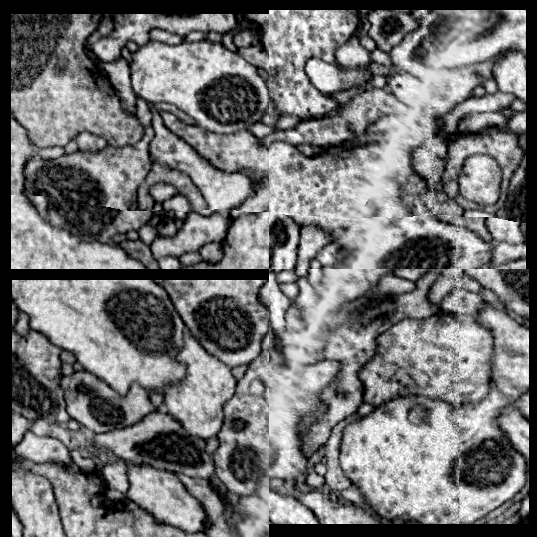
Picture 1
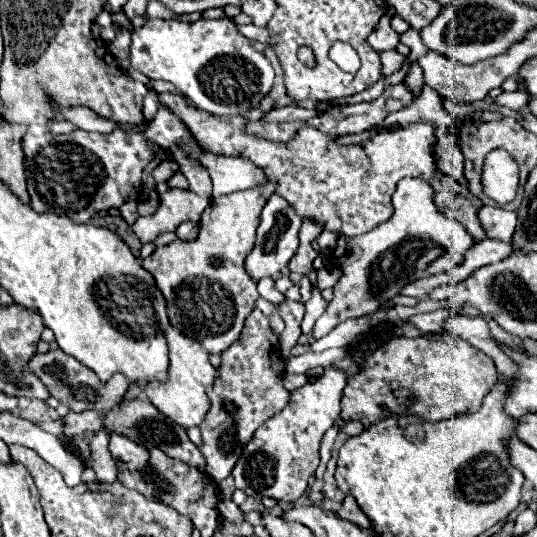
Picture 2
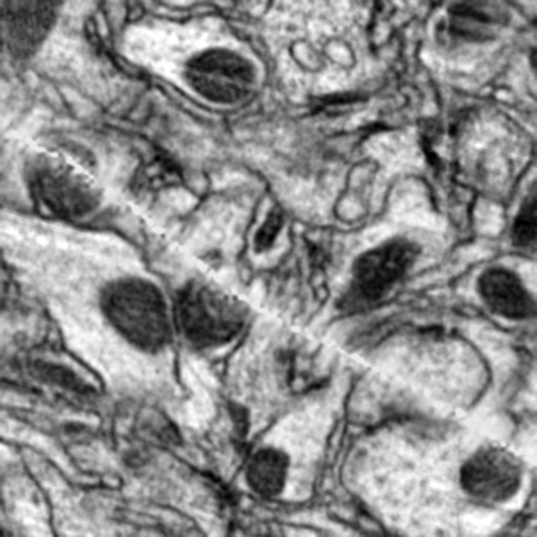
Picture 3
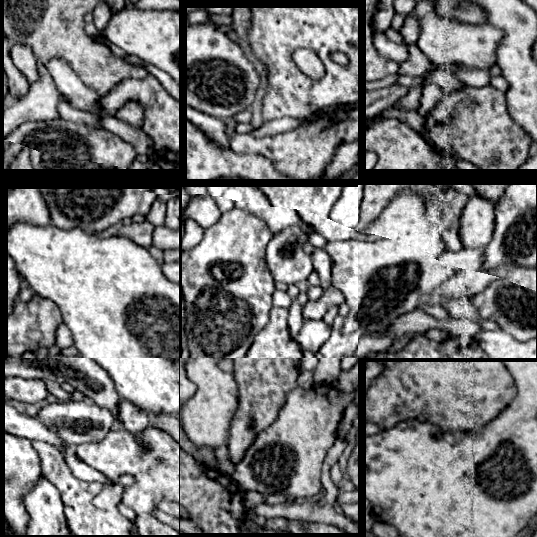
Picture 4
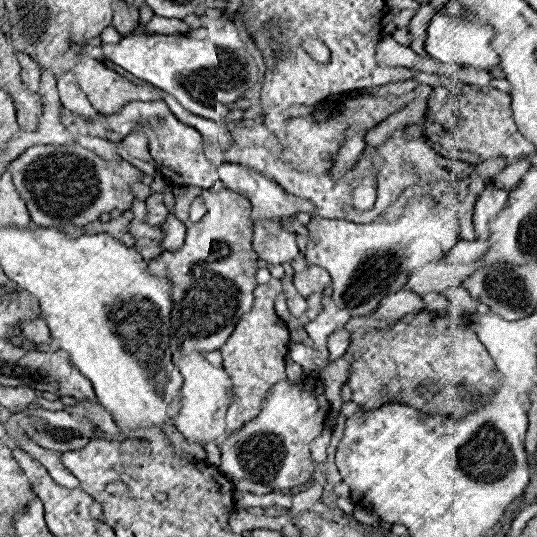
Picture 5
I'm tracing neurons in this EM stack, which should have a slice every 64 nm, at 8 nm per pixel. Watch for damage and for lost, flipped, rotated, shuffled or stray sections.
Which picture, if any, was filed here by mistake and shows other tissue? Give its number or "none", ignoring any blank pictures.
none

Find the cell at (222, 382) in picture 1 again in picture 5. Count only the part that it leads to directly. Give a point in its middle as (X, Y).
(207, 393)

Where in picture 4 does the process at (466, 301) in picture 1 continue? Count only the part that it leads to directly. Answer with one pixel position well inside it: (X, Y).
(462, 493)

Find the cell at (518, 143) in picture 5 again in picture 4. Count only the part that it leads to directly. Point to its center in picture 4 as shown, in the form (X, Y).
(475, 121)

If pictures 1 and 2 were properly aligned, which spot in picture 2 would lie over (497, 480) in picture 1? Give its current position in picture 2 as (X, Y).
(491, 499)

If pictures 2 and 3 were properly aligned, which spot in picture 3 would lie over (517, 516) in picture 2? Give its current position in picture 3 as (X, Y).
(523, 519)

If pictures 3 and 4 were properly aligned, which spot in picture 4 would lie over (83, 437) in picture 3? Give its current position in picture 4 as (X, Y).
(95, 434)

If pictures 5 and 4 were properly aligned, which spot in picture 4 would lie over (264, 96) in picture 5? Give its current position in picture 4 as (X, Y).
(257, 110)

